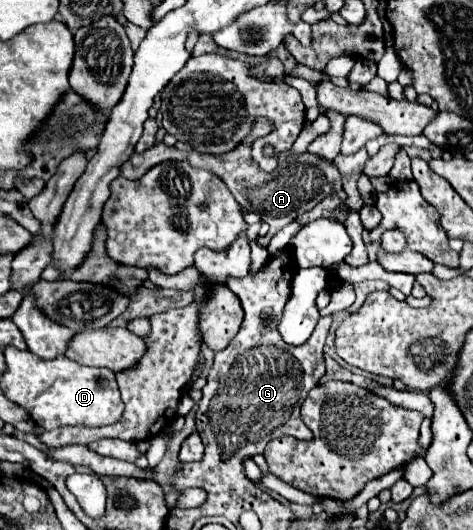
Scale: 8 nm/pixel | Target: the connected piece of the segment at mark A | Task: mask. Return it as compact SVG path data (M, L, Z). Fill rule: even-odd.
M256 118L248 138L236 150L232 150L228 154L220 154L220 156L212 156L212 154L206 156L206 154L200 154L200 152L195 150L188 152L188 150L174 148L174 146L166 146L164 142L158 142L156 146L148 148L146 152L140 152L140 154L134 152L132 158L126 164L122 164L122 176L128 178L128 180L138 180L152 166L156 166L158 162L174 160L188 161L192 166L196 166L196 168L210 168L214 174L218 174L226 182L228 190L234 194L236 202L244 208L244 212L260 214L262 220L272 226L270 232L276 234L280 228L284 228L286 224L294 222L304 212L312 210L326 196L338 192L342 188L342 176L340 176L338 168L334 166L334 162L324 162L322 158L316 158L314 154L308 154L308 152L292 154L290 160L278 164L272 174L260 170L260 166L256 166L256 162L252 160L250 148L252 148L252 142L256 138L266 136L272 130L274 130L272 122L268 122L266 118Z

